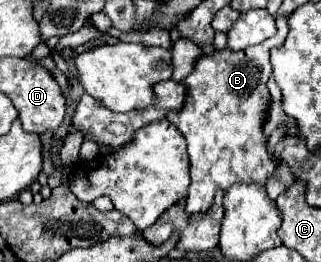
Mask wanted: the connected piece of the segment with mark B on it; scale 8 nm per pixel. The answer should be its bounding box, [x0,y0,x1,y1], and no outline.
[166,17,288,213]

